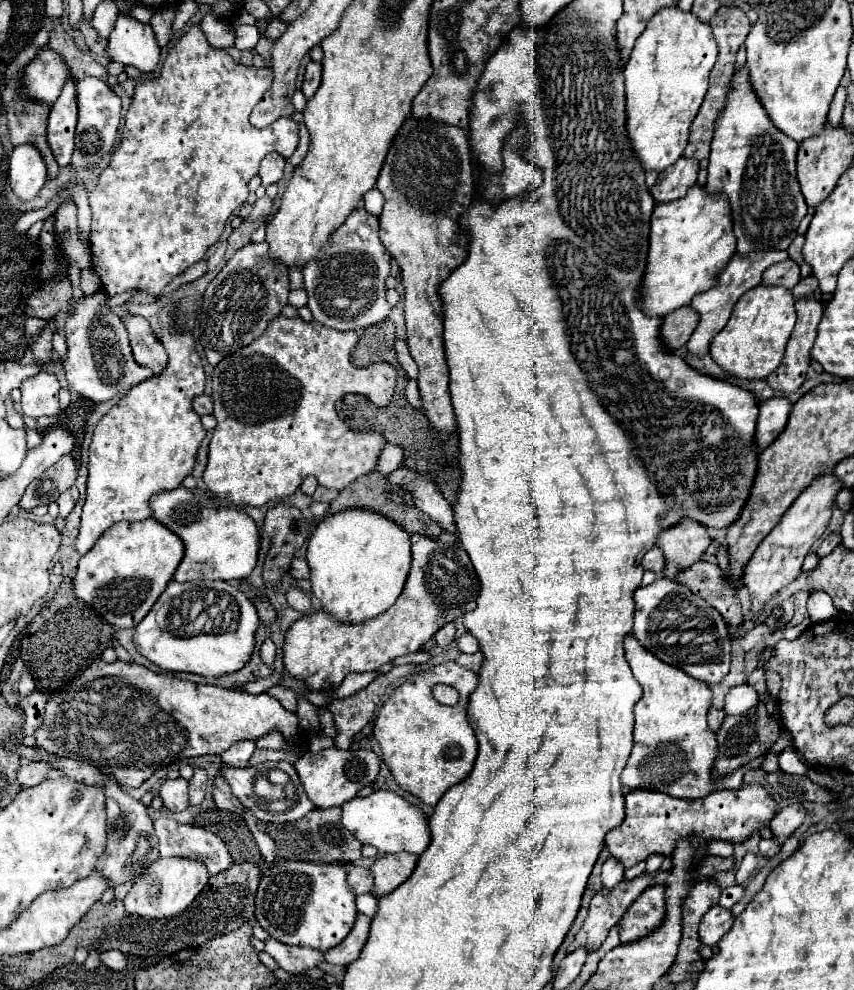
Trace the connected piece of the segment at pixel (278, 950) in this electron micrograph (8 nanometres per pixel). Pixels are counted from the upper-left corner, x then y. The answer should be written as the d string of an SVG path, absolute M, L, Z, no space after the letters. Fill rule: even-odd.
M268 938L264 952L268 952L282 970L290 974L302 974L312 970L324 962L324 954L320 950L302 948L302 946L286 946L274 938Z

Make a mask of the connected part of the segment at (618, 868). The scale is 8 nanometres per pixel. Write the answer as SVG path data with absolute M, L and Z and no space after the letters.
M610 856L602 866L602 884L604 884L604 888L610 890L612 886L618 886L622 880L624 880L624 866L622 866L620 860Z

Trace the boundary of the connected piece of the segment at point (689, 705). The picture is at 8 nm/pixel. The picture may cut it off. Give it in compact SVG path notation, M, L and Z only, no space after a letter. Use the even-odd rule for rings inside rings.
M632 634L626 636L624 650L644 694L634 706L634 748L622 770L622 784L632 790L658 790L676 798L700 798L720 788L740 788L750 764L724 778L722 784L712 784L710 780L712 762L716 758L716 736L706 724L706 712L712 706L710 688L684 674L680 668L662 662Z

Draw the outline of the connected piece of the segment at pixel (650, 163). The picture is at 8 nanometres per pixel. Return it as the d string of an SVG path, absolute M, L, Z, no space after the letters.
M678 8L656 12L638 36L624 68L626 134L644 172L662 172L682 156L692 120L708 90L708 72L716 54L712 28Z

